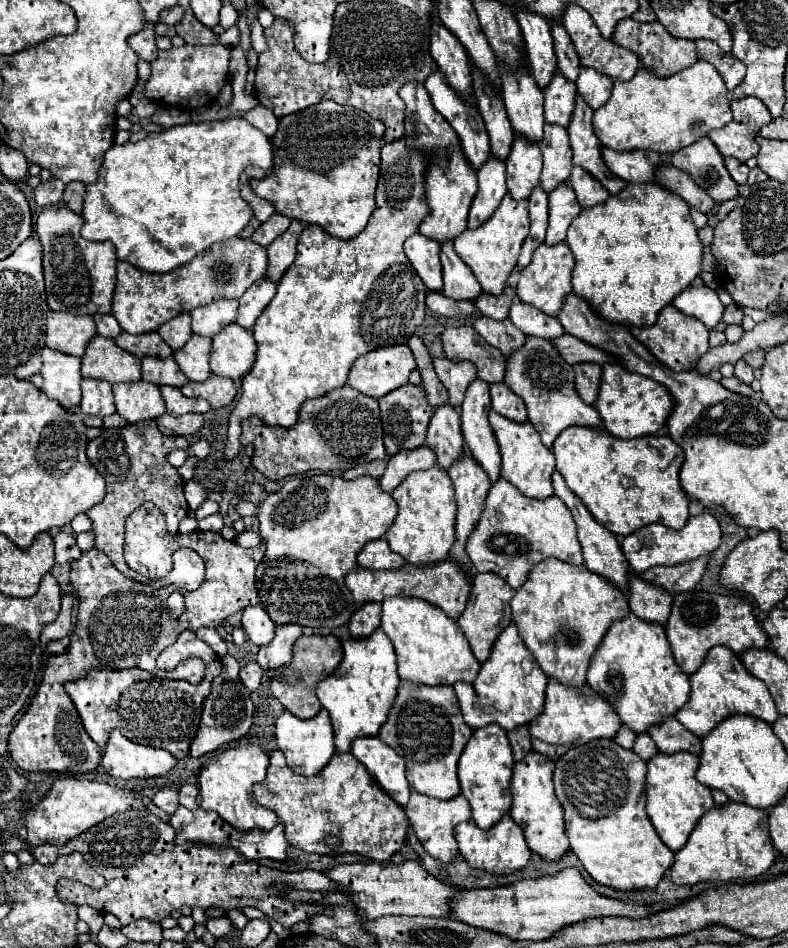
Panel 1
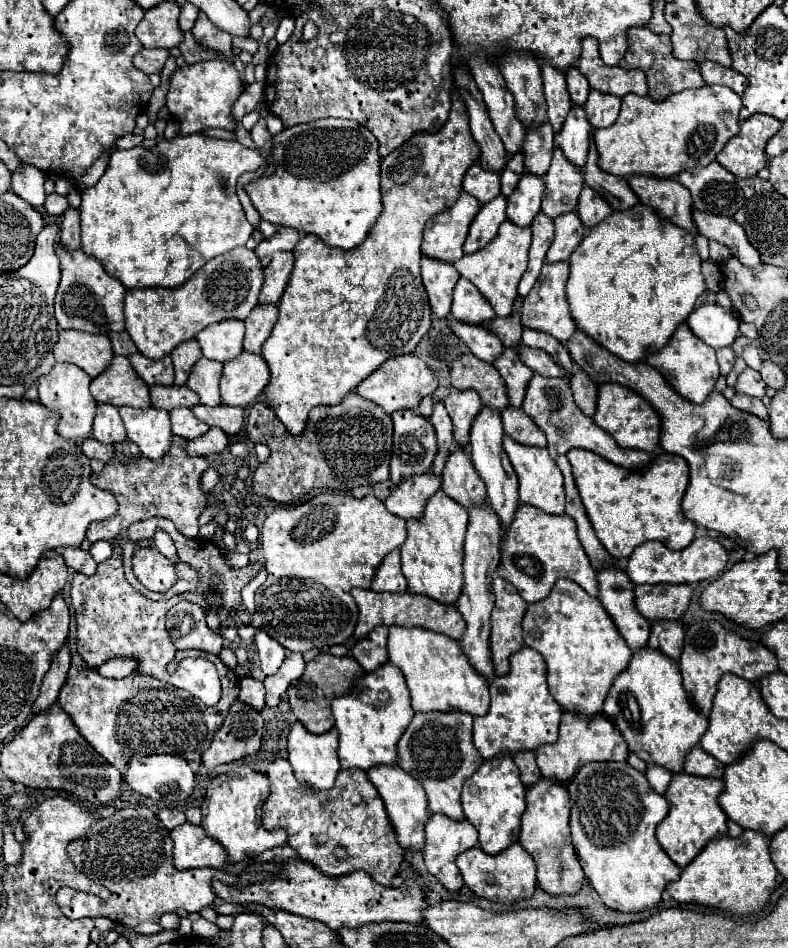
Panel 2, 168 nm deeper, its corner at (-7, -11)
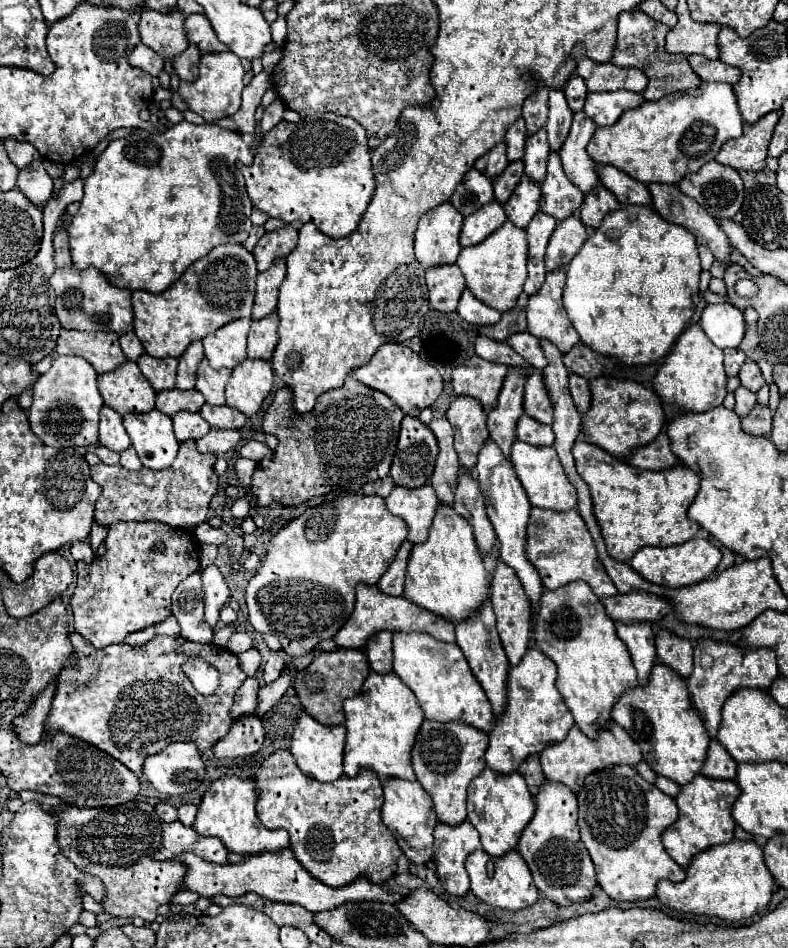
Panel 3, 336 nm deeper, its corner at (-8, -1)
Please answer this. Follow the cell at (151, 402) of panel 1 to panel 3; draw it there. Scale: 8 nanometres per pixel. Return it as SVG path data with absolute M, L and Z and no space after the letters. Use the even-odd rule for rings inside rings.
M151 410L145 414L125 414L123 422L145 468L161 470L171 466L179 450L171 416Z

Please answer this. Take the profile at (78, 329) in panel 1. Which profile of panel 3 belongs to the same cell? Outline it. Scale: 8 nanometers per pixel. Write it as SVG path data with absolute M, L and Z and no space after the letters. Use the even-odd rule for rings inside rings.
M63 328L57 338L57 354L71 354L85 358L97 374L115 370L125 362L125 354L119 346L115 332L79 332Z

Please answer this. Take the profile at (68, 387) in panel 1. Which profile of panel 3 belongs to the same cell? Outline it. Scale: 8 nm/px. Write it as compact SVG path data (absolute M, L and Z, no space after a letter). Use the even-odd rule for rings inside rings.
M53 356L49 372L41 374L33 384L33 404L29 408L29 422L33 432L49 446L91 446L99 440L97 422L103 398L97 390L97 372L79 356Z

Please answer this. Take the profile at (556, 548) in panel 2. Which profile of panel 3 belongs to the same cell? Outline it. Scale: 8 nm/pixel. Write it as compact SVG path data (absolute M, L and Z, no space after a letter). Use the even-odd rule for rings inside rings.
M533 508L527 524L525 554L529 562L537 568L545 590L555 590L567 582L583 580L591 586L591 590L599 598L617 594L611 578L607 578L607 572L597 562L593 538L575 508L569 512L551 512L543 508Z

